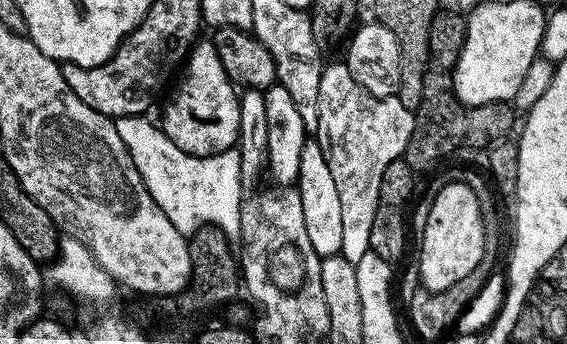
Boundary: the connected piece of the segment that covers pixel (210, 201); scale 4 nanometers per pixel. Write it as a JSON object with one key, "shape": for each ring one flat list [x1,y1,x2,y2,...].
{"shape":[[129,115,117,120,120,141,128,149,148,193,152,193,152,201,160,205,164,217,176,225,176,229,181,235,192,237,202,227,218,227,226,235,226,238,234,241,242,234,242,209,244,206,244,194,242,195,242,170,240,161,242,152,237,146,230,147,227,151,222,151,218,155,190,155,186,151,181,151,157,122,149,123,149,118,140,115]]}

